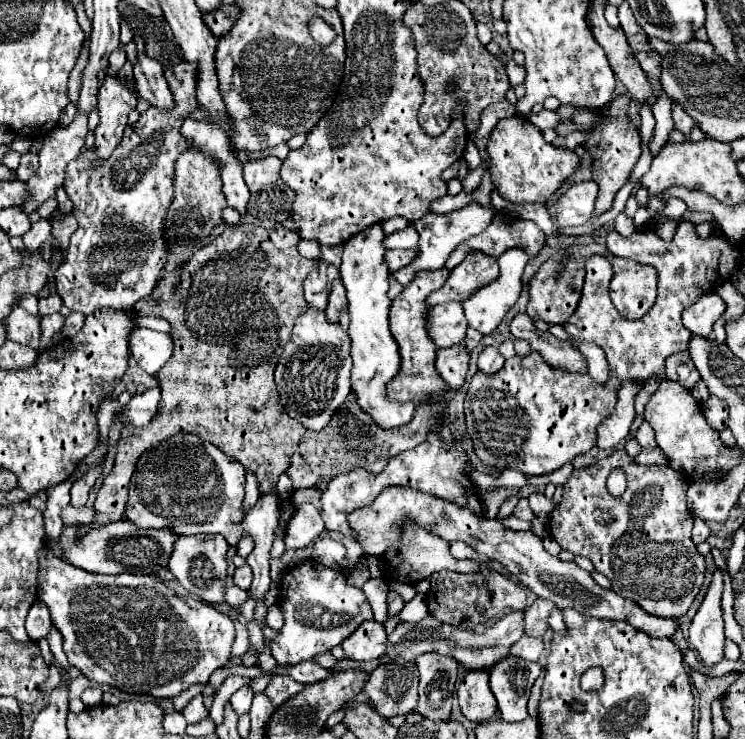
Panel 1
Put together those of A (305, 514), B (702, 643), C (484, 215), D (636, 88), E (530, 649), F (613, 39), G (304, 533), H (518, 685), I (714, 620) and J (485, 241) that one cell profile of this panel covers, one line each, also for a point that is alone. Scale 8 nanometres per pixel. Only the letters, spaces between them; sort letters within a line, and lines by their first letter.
A G
B I
C
D F
E
H
J

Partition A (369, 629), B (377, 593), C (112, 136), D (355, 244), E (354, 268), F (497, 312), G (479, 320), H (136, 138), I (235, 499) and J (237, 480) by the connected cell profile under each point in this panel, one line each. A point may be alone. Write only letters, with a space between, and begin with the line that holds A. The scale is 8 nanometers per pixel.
A
B
C
D E
F G
H
I J

